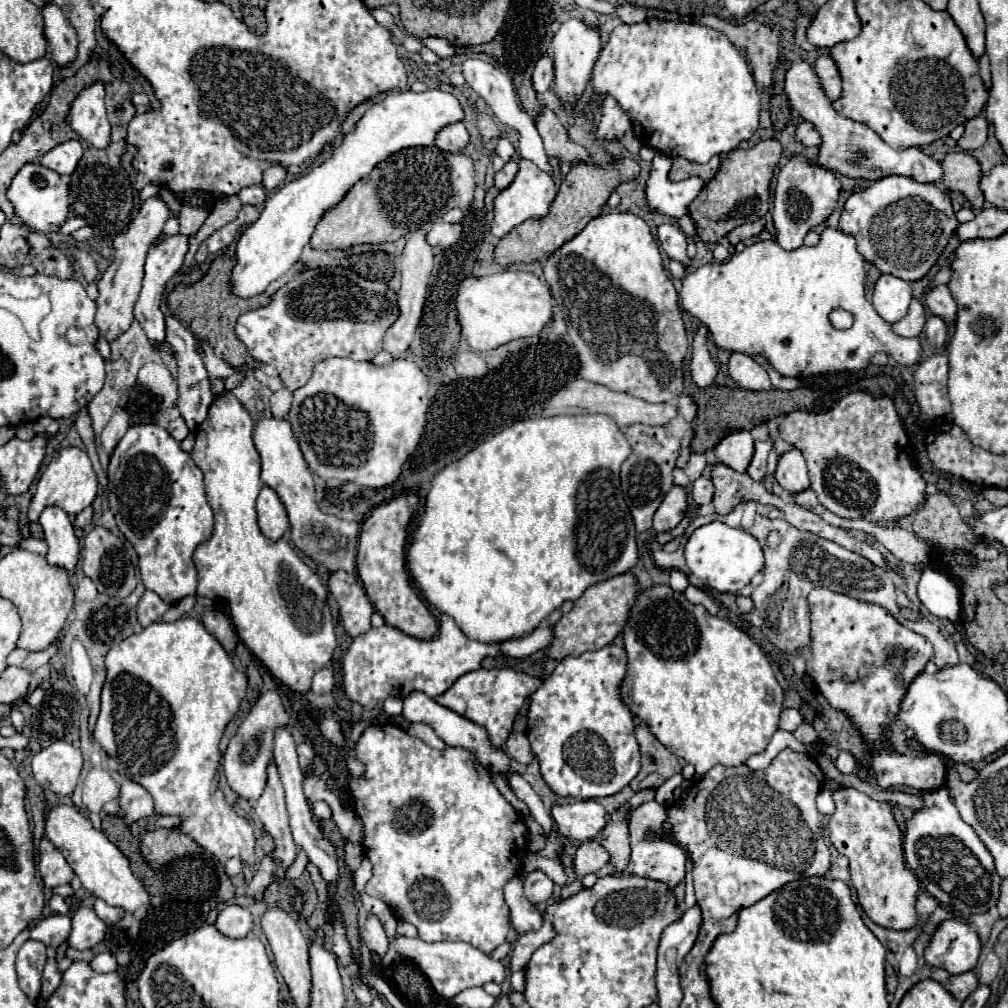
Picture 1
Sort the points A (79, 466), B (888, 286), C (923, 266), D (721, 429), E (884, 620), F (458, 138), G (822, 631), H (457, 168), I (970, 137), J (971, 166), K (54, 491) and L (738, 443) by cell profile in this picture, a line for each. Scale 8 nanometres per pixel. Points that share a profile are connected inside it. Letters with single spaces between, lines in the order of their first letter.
A K
B
C
D
E G
F
H
I
J
L

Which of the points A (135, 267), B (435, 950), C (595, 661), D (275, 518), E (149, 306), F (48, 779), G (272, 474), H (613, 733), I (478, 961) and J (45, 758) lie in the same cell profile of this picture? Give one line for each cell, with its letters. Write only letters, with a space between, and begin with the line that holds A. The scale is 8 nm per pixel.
A
B I
C H
D
E
F J
G

